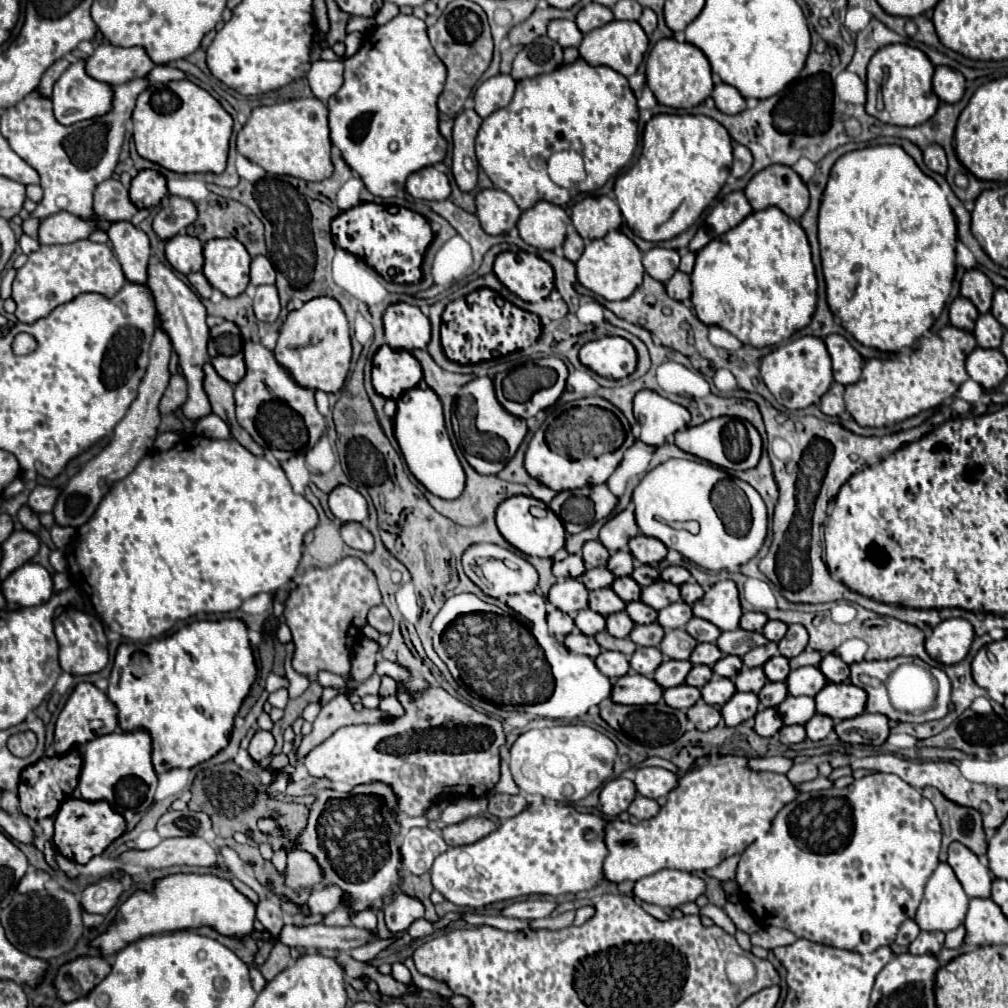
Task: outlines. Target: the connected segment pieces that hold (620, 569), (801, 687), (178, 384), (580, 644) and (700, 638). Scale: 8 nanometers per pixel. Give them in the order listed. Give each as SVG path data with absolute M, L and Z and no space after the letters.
M615 552L609 558L607 568L613 576L629 576L633 572L633 556L629 552Z
M815 666L791 670L787 676L787 690L791 696L815 696L827 684L825 676Z
M175 374L175 376L171 376L171 382L161 398L159 410L161 410L161 414L171 414L177 408L181 408L185 404L185 400L187 400L187 382L181 374Z
M571 632L571 634L567 634L565 644L567 644L567 648L571 652L587 654L587 656L591 656L591 658L595 658L595 656L601 652L601 648L599 648L599 644L595 642L595 638L593 638L593 636L583 636L581 632Z
M691 618L691 620L687 622L685 630L687 630L697 642L715 642L715 640L719 638L719 634L721 634L721 630L719 630L715 624L711 624L711 622L703 620L703 618Z

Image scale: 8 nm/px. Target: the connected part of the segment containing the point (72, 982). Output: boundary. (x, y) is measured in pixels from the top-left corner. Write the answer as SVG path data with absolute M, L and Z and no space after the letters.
M77 958L65 966L61 966L55 988L59 990L59 998L63 1002L71 1002L75 998L87 996L107 974L111 966L105 958Z

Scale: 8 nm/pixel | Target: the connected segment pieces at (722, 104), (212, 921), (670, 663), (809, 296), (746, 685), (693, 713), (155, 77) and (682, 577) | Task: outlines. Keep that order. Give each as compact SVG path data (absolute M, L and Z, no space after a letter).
M717 84L713 88L713 100L715 106L723 112L723 114L739 114L745 110L745 98L739 94L737 88L729 86L729 84Z
M175 874L157 882L153 892L139 890L127 898L127 902L123 902L119 908L117 920L93 942L93 946L97 946L103 956L109 958L141 936L159 934L165 930L199 928L201 924L209 924L225 936L247 936L253 932L253 920L255 904L247 896L239 894L229 880L217 878L213 874Z
M663 660L663 664L659 664L659 668L653 674L653 680L661 686L661 688L671 688L671 686L679 686L685 682L685 676L691 670L691 662L687 660Z
M779 208L751 212L741 224L711 240L697 252L695 268L691 272L693 294L691 302L699 320L707 326L719 326L737 336L743 344L753 348L775 346L805 328L815 312L817 278L811 248L799 222L791 220Z
M743 666L743 672L739 672L739 676L735 678L735 688L737 692L755 692L759 694L759 690L765 686L767 676L763 672L763 668L747 668Z
M699 700L687 710L687 718L695 724L697 730L711 730L719 724L721 712L719 712L719 706L709 706L703 700Z
M155 66L147 76L149 84L157 84L157 82L171 82L171 80L183 80L185 74L177 68L171 68L171 66Z
M667 566L659 574L661 574L661 580L671 582L671 584L677 584L677 586L681 586L683 582L687 582L691 578L689 570L683 568L683 566Z

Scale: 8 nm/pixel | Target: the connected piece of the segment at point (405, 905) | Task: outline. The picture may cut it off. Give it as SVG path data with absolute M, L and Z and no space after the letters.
M397 892L385 904L385 922L393 934L405 932L411 926L411 922L415 922L417 918L423 918L423 904L417 898Z

